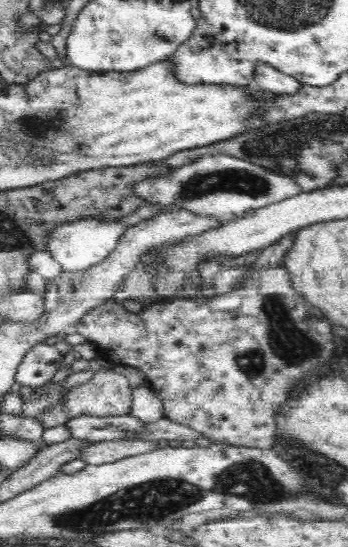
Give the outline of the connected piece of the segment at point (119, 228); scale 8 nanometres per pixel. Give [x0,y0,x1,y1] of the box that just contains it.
[46,219,128,271]

